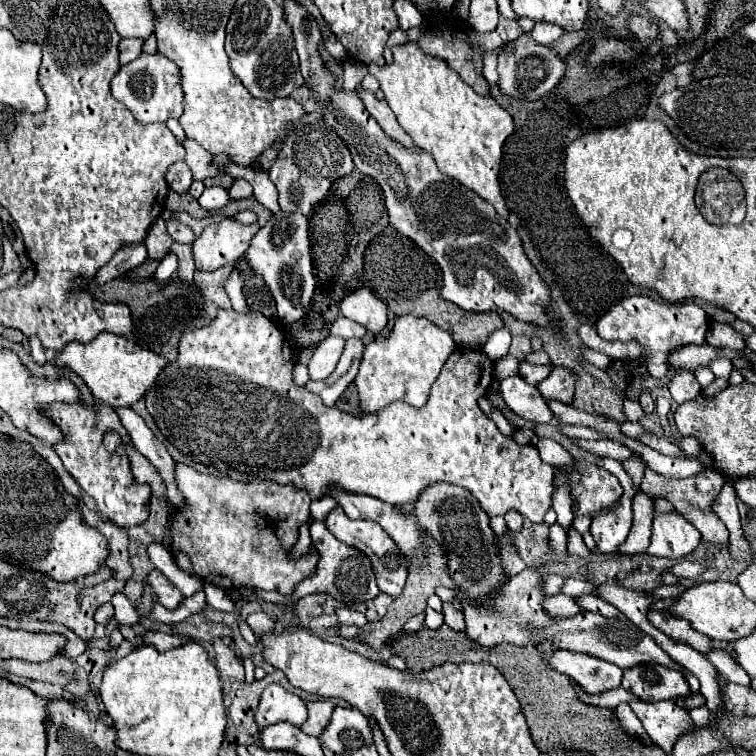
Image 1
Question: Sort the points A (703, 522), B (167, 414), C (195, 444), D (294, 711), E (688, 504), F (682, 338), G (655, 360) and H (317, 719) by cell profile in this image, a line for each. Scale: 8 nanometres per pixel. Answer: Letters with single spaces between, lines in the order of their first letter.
A E
B C
D
F G
H

